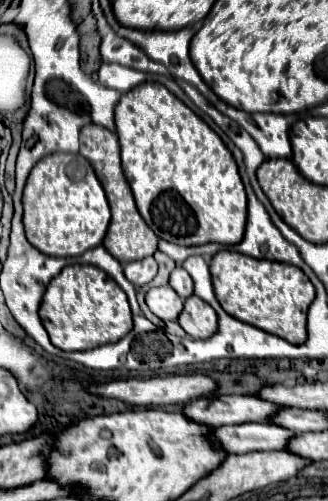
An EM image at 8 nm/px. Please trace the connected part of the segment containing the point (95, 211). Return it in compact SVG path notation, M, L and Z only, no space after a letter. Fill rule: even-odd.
M55 152L33 166L23 190L23 226L37 250L47 256L79 256L103 242L109 220L103 186L81 154Z

